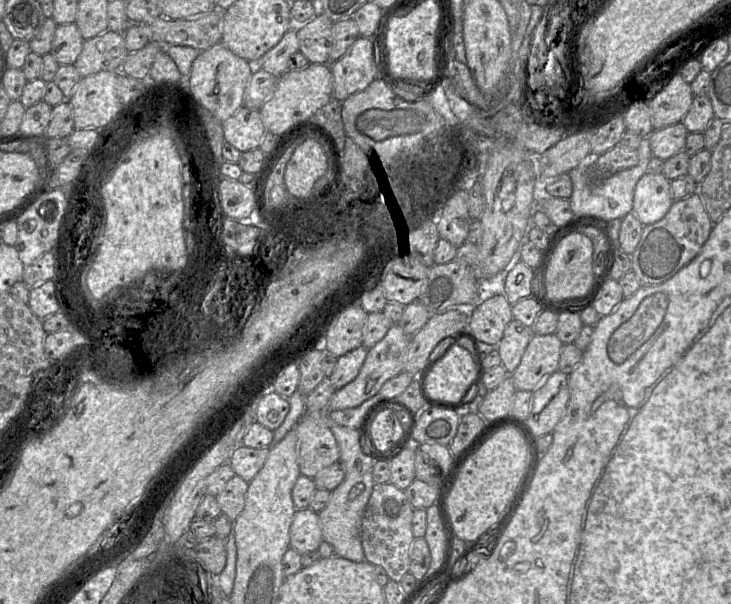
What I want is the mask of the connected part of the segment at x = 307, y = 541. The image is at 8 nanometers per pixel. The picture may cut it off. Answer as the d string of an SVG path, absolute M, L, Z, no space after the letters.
M310 508L297 509L290 527L290 547L303 555L318 550L322 541L319 514Z

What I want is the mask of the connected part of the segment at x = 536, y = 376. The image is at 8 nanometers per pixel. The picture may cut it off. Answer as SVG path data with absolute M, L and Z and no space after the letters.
M556 334L533 335L516 370L511 374L517 390L534 391L549 375L558 370L563 343Z

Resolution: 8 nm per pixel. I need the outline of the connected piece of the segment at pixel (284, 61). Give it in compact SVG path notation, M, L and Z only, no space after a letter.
M292 27L284 33L280 41L266 52L254 66L275 76L282 76L288 71L289 58L298 51L299 40L296 35L296 27Z

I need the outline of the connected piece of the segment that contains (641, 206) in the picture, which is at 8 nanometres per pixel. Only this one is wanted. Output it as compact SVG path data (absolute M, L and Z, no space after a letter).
M646 172L635 186L632 213L642 225L654 224L666 215L673 202L671 181L663 173Z

